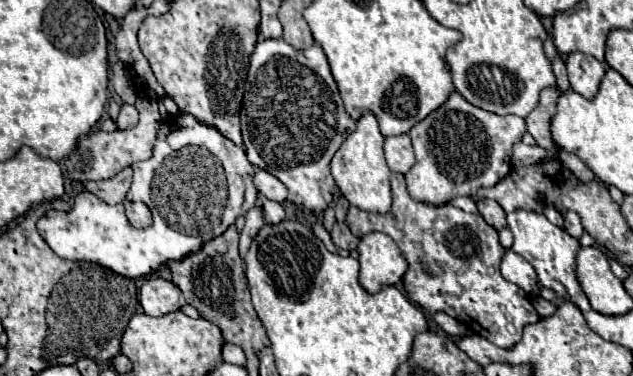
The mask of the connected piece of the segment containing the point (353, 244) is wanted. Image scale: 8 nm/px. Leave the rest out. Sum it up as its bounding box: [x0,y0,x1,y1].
[331,223,359,251]

